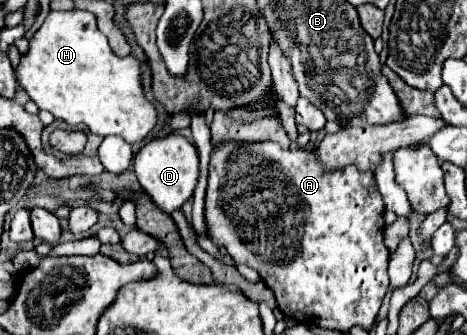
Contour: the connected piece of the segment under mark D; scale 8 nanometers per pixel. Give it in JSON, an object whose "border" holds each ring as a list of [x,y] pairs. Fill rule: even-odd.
{"border":[[[173,133],[173,135],[155,139],[147,143],[145,147],[141,147],[135,155],[133,169],[135,169],[135,175],[141,187],[151,195],[155,205],[171,215],[171,211],[181,209],[183,203],[187,203],[193,197],[193,191],[199,179],[199,157],[197,157],[197,149],[193,143]]]}

